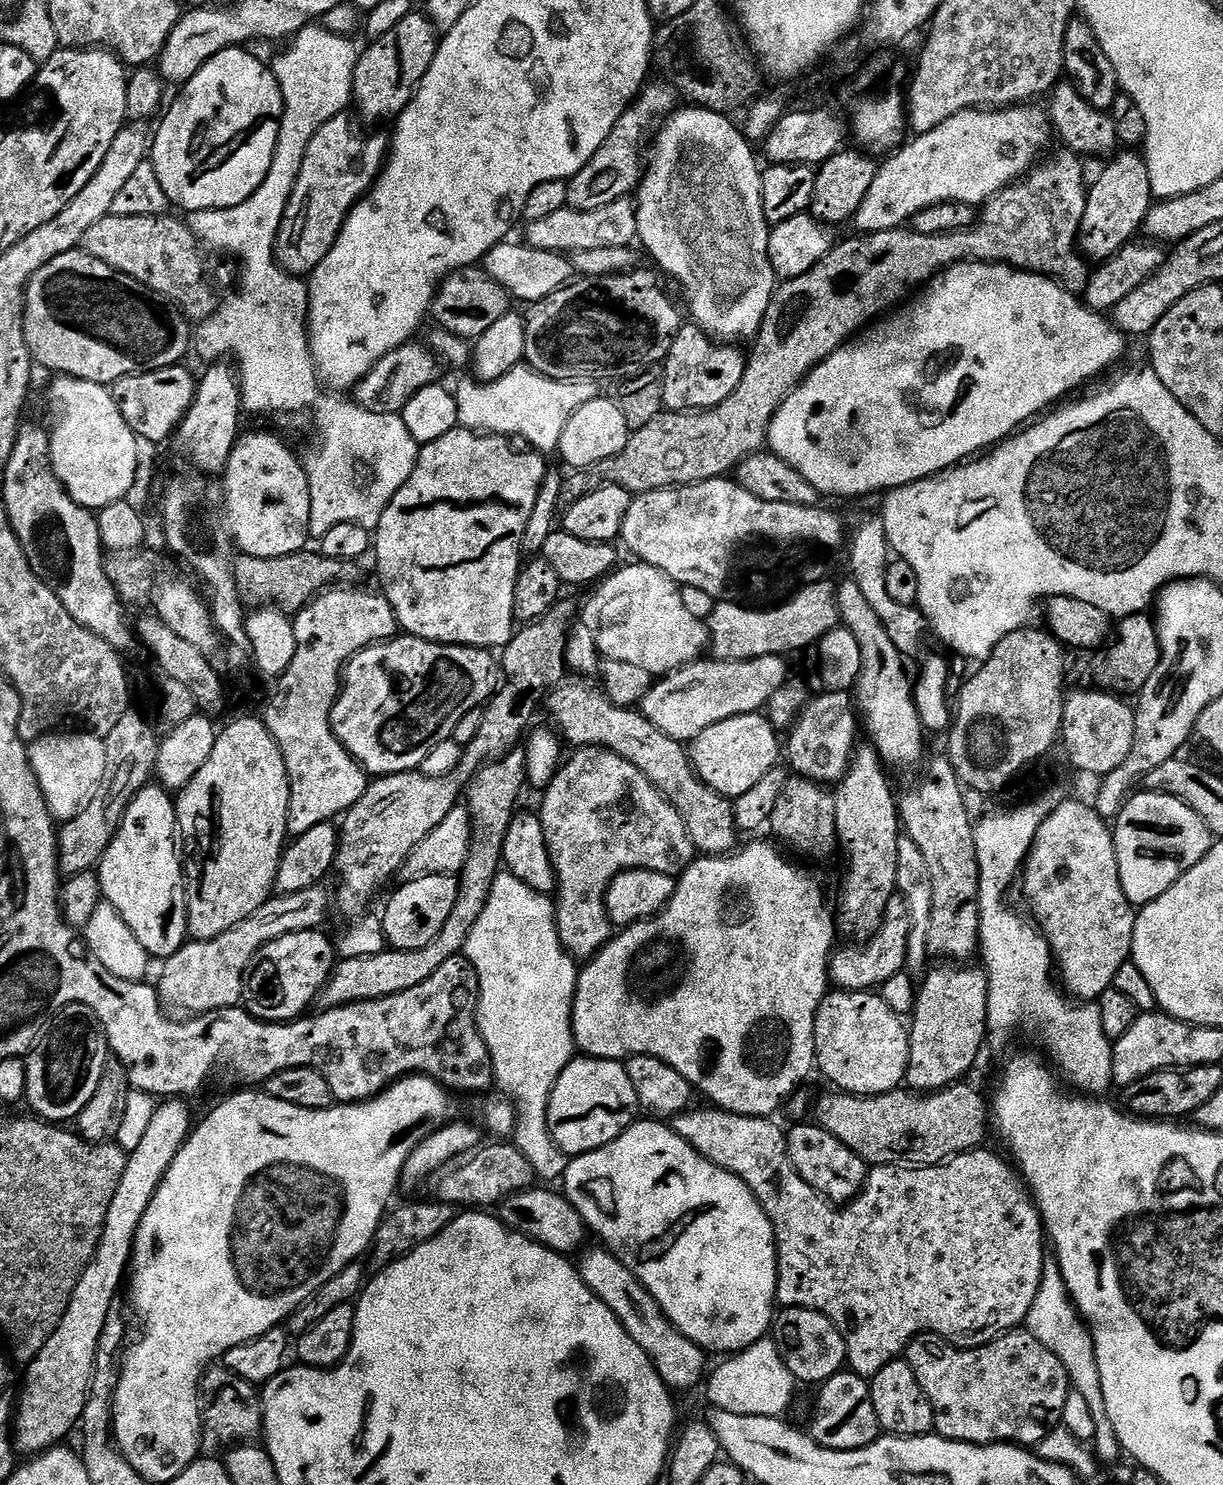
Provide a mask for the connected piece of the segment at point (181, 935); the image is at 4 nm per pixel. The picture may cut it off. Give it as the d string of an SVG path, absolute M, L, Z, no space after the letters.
M149 786L132 797L126 814L120 819L120 828L110 842L106 854L98 865L100 890L103 899L122 914L122 922L134 930L134 938L142 942L149 957L167 958L183 948L188 935L188 890L184 879L184 866L178 851L178 825L176 800L159 786Z

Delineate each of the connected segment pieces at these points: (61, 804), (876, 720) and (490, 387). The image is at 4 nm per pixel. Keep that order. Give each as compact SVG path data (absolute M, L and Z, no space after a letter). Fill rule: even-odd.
M48 733L29 745L29 756L48 809L60 822L75 817L101 784L103 771L106 770L105 742L95 733Z
M844 578L841 584L839 582L835 589L835 606L839 612L839 623L848 628L850 634L854 634L858 650L862 650L854 700L863 727L864 724L868 727L867 739L885 765L908 768L920 759L923 761L926 733L916 709L913 681L908 681L908 672L904 669L905 657L900 655L898 646L890 642L890 634L886 634L884 623L878 614L874 614L870 602L866 602L866 596L851 578Z
M519 365L494 382L482 383L474 378L462 381L454 388L457 404L458 424L461 427L482 434L501 435L517 438L522 436L535 451L549 454L557 449L564 428L573 413L582 405L598 396L598 390L590 382L562 381L550 379L537 373L533 368Z

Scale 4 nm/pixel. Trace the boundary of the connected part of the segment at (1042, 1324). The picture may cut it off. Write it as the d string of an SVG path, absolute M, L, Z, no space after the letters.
M1048 1254L1044 1257L1042 1282L1038 1286L1038 1295L1034 1298L1034 1305L1030 1308L1030 1314L1025 1320L1025 1325L1027 1331L1034 1334L1038 1338L1038 1342L1041 1342L1042 1346L1046 1346L1066 1366L1069 1383L1073 1391L1081 1394L1082 1398L1089 1404L1095 1428L1092 1448L1098 1460L1103 1465L1118 1461L1124 1451L1118 1442L1118 1436L1106 1411L1106 1400L1102 1393L1101 1372L1098 1370L1096 1347L1094 1346L1091 1329L1077 1311L1072 1296L1068 1293L1060 1263L1056 1260L1055 1255Z

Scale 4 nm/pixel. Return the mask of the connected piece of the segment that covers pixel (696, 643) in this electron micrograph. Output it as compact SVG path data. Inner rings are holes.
M632 562L629 568L617 567L582 604L582 624L595 633L600 656L640 666L653 678L701 659L708 644L706 624L697 613L686 610L680 589L681 585L649 564Z

